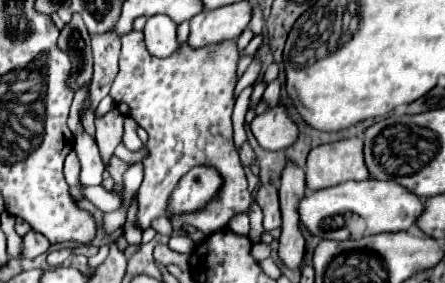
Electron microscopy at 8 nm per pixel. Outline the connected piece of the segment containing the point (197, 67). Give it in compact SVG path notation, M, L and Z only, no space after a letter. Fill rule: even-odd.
M130 30L126 36L122 36L122 54L120 54L120 72L112 84L110 96L116 102L116 108L122 114L128 114L138 122L140 128L148 132L148 142L144 144L146 156L142 160L144 164L144 182L138 190L138 214L136 214L136 226L140 230L146 230L150 222L158 216L166 216L166 204L170 198L170 192L178 184L178 180L196 164L210 164L220 170L224 184L214 202L206 206L206 210L188 214L188 220L174 220L176 228L182 224L192 224L206 236L224 228L232 216L236 214L248 214L252 206L252 194L248 192L244 168L240 164L238 152L234 148L232 140L232 108L234 108L234 86L238 82L236 66L238 66L238 46L236 40L224 40L222 44L210 44L206 48L190 48L190 44L182 42L178 46L178 52L168 58L154 58L146 46L144 46L144 34Z

